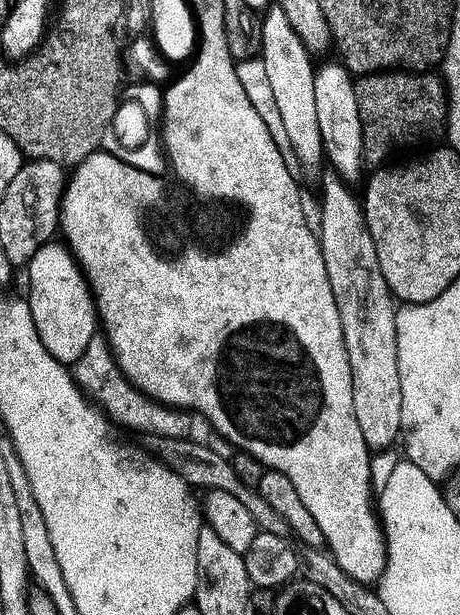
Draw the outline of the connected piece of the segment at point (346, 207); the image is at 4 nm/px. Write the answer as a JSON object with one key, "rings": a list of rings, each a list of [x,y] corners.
{"rings":[[[334,171],[324,177],[324,203],[320,211],[318,236],[320,250],[326,259],[326,275],[330,275],[330,287],[334,287],[334,303],[338,303],[338,315],[342,315],[342,335],[346,339],[346,351],[350,355],[350,371],[354,375],[354,411],[366,435],[369,449],[379,451],[397,444],[402,433],[402,375],[398,371],[398,331],[396,330],[397,302],[382,275],[378,263],[378,251],[364,218],[361,198],[351,193],[349,182],[343,181]]]}

